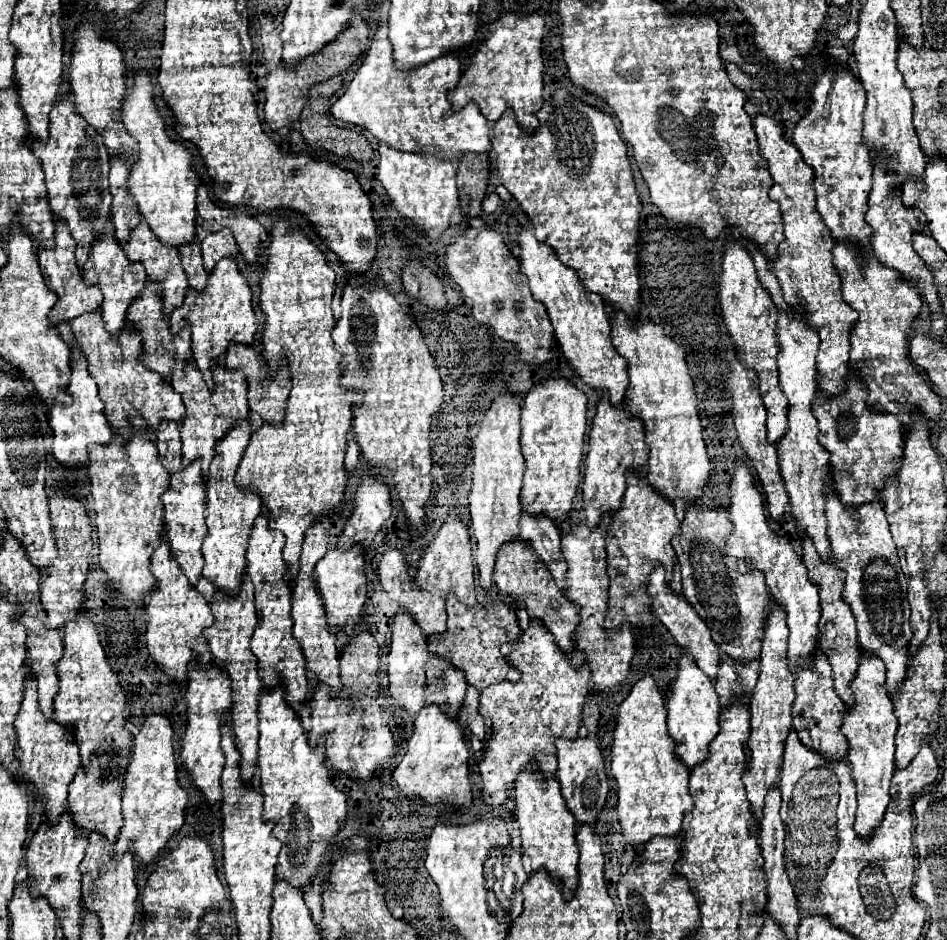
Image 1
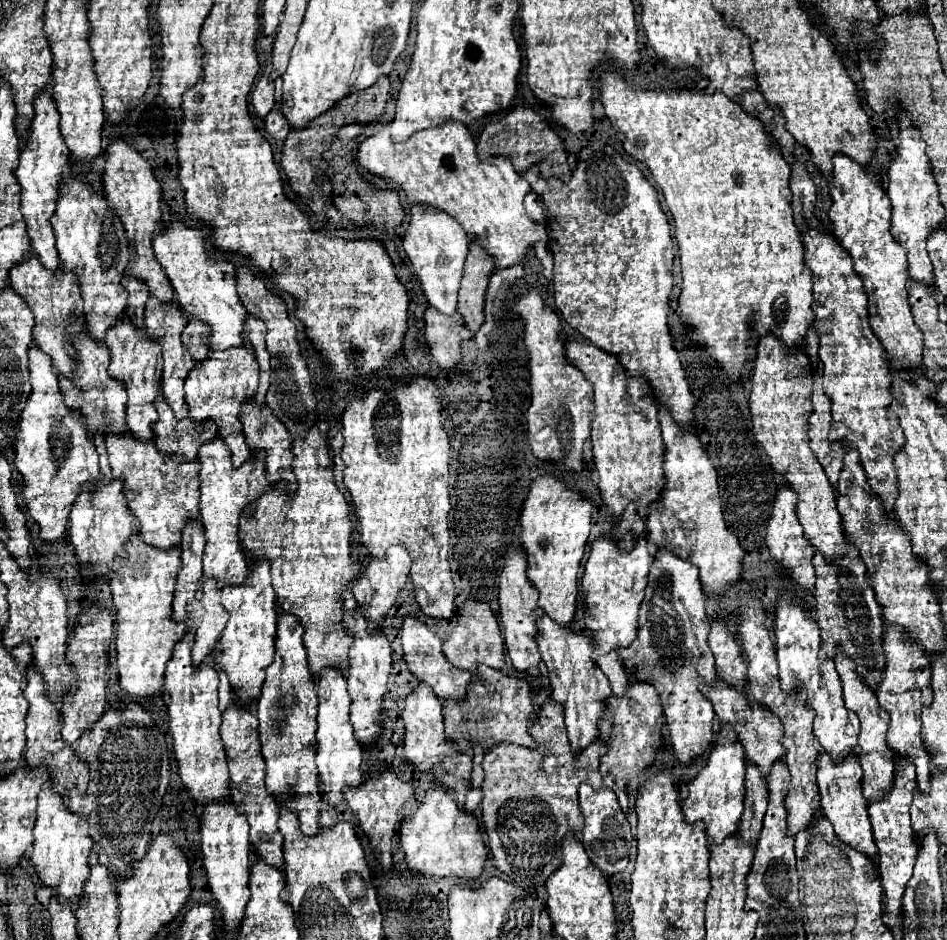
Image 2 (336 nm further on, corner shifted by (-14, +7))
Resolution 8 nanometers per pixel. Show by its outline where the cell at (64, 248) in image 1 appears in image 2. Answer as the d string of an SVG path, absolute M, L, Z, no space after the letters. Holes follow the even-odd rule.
M84 329L78 339L74 341L74 347L78 349L78 373L74 381L60 381L60 391L64 395L64 403L68 409L78 411L86 417L86 429L88 435L94 439L96 435L112 433L128 433L128 425L124 421L126 411L126 387L120 381L114 381L106 369L110 363L110 351L104 343L92 341L88 331Z

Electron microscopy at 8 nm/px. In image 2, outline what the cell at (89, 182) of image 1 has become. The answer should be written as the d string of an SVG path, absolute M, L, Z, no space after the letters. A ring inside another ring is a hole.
M80 179L62 183L52 227L56 233L56 247L62 269L72 271L78 277L88 333L94 341L104 341L106 331L120 317L124 317L122 313L128 301L128 293L120 285L128 261L128 241L124 227L116 213L108 207L106 197L100 191L92 191L92 187Z

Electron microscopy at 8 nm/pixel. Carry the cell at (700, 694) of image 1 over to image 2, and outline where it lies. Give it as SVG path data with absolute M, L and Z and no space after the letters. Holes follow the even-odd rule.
M722 727L716 745L712 747L708 759L704 761L698 777L688 785L688 797L684 799L682 811L686 823L702 821L706 825L706 835L710 843L722 843L726 837L738 833L740 815L744 809L744 775L746 775L746 761L742 757L742 745L728 727Z

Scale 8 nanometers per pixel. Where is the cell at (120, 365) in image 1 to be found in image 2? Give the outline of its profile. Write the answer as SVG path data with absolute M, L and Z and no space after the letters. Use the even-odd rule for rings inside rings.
M108 433L106 447L112 477L124 481L124 495L128 499L130 513L140 521L142 541L156 549L180 547L182 529L186 527L186 523L200 519L200 461L184 463L182 457L166 457L164 461L154 443L140 443L130 435Z

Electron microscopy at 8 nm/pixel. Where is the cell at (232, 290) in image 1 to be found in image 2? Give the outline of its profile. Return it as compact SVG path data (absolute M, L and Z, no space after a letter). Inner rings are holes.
M230 347L226 351L212 351L206 361L194 365L194 369L186 379L186 405L190 411L188 417L194 423L214 421L218 425L218 431L222 433L222 439L232 453L234 469L250 461L250 451L246 449L246 441L242 435L240 405L252 401L256 389L258 389L258 363L254 351L248 347Z

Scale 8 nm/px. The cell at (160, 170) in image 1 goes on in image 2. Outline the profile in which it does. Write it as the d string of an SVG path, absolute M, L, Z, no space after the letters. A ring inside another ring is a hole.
M174 219L174 221L170 221L168 229L164 229L160 235L154 237L152 249L154 249L158 263L164 269L170 285L172 285L172 289L178 295L178 303L180 303L184 317L188 321L198 319L198 321L210 325L210 339L208 339L210 351L224 351L228 347L242 347L246 343L246 339L242 337L244 323L246 323L246 309L236 293L236 267L228 261L214 261L212 257L208 257L208 251L206 251L208 241L206 241L202 229L190 229L182 221Z

